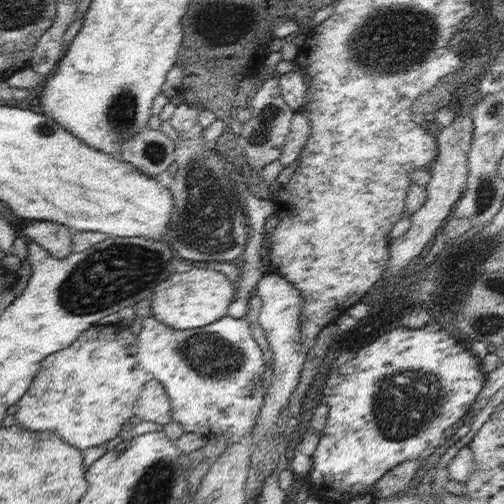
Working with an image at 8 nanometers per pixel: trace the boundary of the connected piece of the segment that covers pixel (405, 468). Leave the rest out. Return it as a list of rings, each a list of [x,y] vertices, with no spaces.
[[[415,458],[414,460],[407,460],[396,466],[396,468],[386,472],[386,475],[382,476],[382,478],[376,482],[371,494],[375,498],[383,498],[407,491],[408,483],[416,476],[416,471],[423,459],[424,458]]]

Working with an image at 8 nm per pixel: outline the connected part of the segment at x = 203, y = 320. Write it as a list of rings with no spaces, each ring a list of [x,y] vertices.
[[[192,268],[189,271],[176,273],[170,275],[170,278],[162,284],[158,284],[153,292],[151,299],[151,314],[153,314],[160,322],[167,324],[168,327],[175,330],[187,330],[192,328],[206,327],[216,320],[220,320],[226,316],[228,306],[234,300],[234,293],[236,293],[236,284],[228,282],[230,276],[216,271],[213,268]]]

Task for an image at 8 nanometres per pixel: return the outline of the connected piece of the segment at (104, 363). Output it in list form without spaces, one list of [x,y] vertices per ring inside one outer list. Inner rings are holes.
[[[119,322],[112,325],[94,325],[82,332],[71,346],[42,360],[40,372],[16,404],[16,420],[28,430],[50,430],[59,433],[68,444],[85,451],[121,434],[121,430],[127,427],[129,418],[134,415],[133,409],[144,385],[151,378],[138,361],[137,336],[131,332],[128,325]]]

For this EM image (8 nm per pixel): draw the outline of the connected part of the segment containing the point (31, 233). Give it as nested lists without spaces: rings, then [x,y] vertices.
[[[51,220],[34,221],[26,230],[20,230],[27,238],[42,245],[50,256],[62,260],[74,251],[73,231],[64,224]]]

